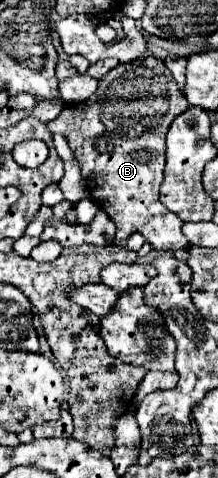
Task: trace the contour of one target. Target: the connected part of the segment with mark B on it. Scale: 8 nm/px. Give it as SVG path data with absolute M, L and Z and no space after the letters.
M157 55L121 63L99 79L91 101L65 105L55 121L47 123L49 133L63 133L83 173L91 197L115 221L115 243L125 247L127 235L141 233L153 249L173 251L185 259L189 247L183 237L183 221L161 203L161 181L165 167L165 135L177 115L189 107L171 71Z

